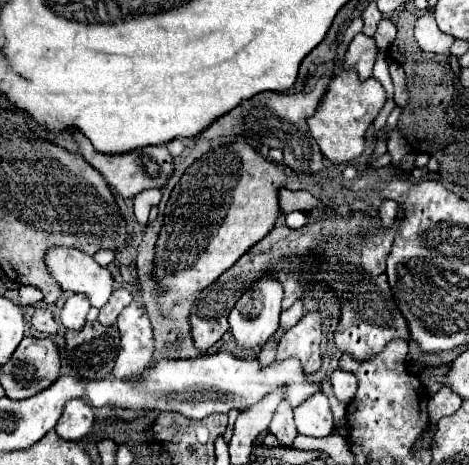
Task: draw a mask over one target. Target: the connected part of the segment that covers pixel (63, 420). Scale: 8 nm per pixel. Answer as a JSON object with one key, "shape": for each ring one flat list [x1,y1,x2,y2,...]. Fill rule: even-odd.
{"shape":[[74,399,64,407,64,413,56,423,56,433,62,439,78,441,92,429,92,425,94,425,92,407,88,407,80,399]]}

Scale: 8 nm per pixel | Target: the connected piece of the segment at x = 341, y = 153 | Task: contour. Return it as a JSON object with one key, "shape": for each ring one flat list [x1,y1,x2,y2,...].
{"shape":[[342,69,340,73,336,73,326,95,322,97,318,111,314,113,314,117,308,119,310,133,320,145,324,157,334,165,358,159,364,151,366,131,378,117,384,103,386,103,386,91,374,77,360,81,354,71]]}

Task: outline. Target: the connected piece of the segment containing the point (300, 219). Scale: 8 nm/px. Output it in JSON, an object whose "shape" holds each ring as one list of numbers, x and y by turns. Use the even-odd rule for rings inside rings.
{"shape":[[292,211,292,213,284,215,284,221,282,221,282,225,290,227,290,229,300,229,304,223,306,223,306,217,300,211]]}

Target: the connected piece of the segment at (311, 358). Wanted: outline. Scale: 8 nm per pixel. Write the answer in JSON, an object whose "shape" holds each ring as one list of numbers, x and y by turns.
{"shape":[[306,313,298,325,294,325,290,331,282,335,278,343,276,361,296,357,300,359,304,373,314,375,322,367,320,341,322,341,322,317,320,313]]}

